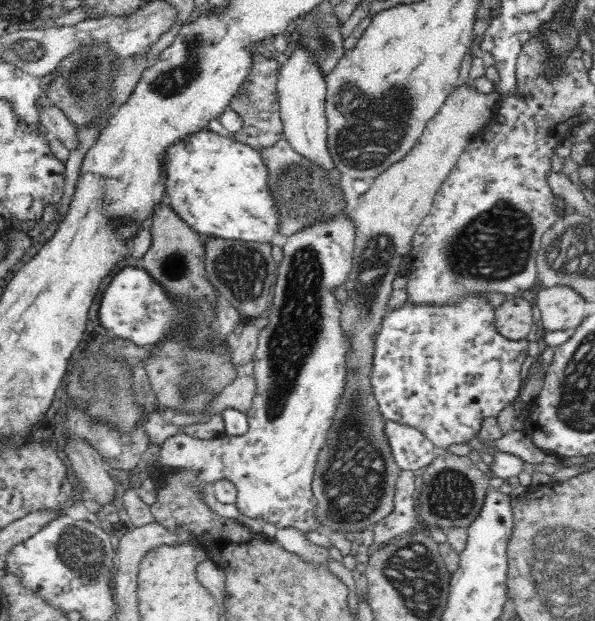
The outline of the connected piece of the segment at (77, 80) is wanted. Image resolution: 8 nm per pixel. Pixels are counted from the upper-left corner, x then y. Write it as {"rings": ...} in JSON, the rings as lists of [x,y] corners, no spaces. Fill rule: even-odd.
{"rings":[[[90,42],[74,48],[51,71],[51,78],[45,87],[49,104],[62,111],[77,129],[104,127],[106,121],[118,111],[113,100],[112,83],[116,81],[116,71],[124,67],[126,58],[120,57],[104,42]]]}

